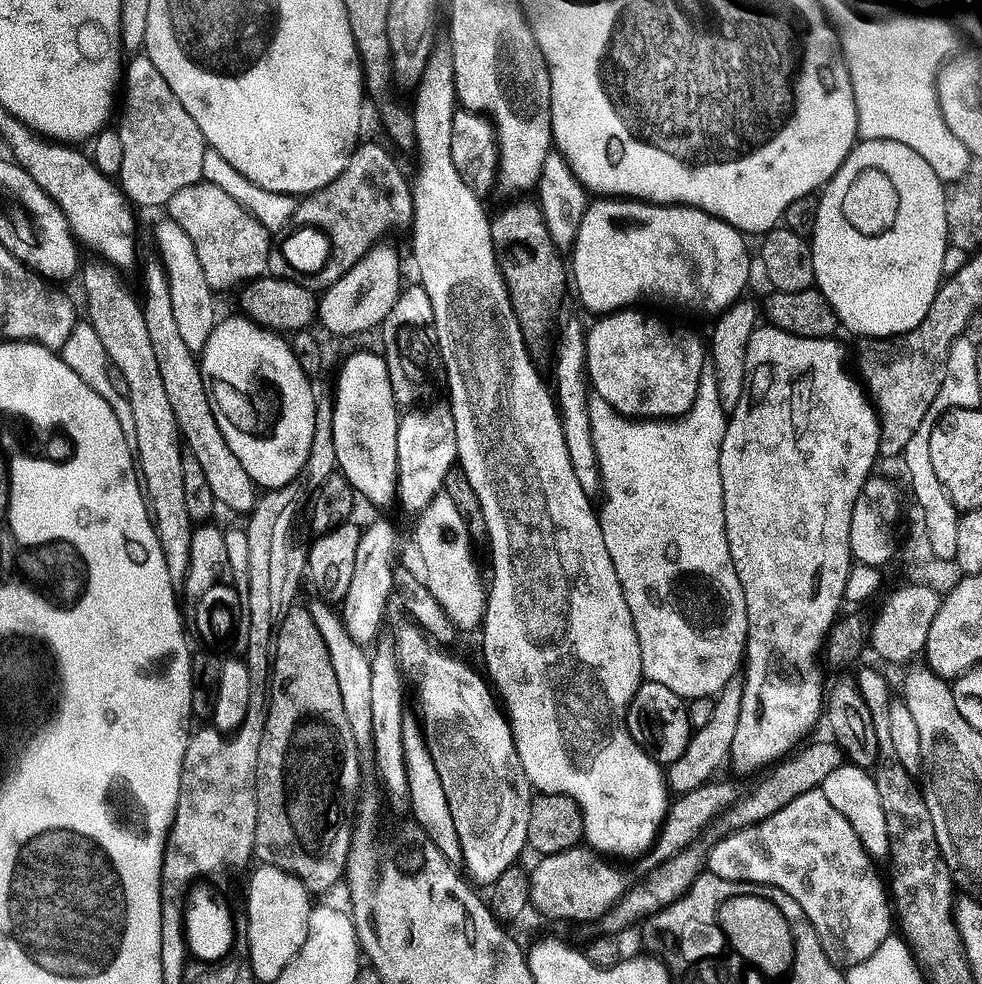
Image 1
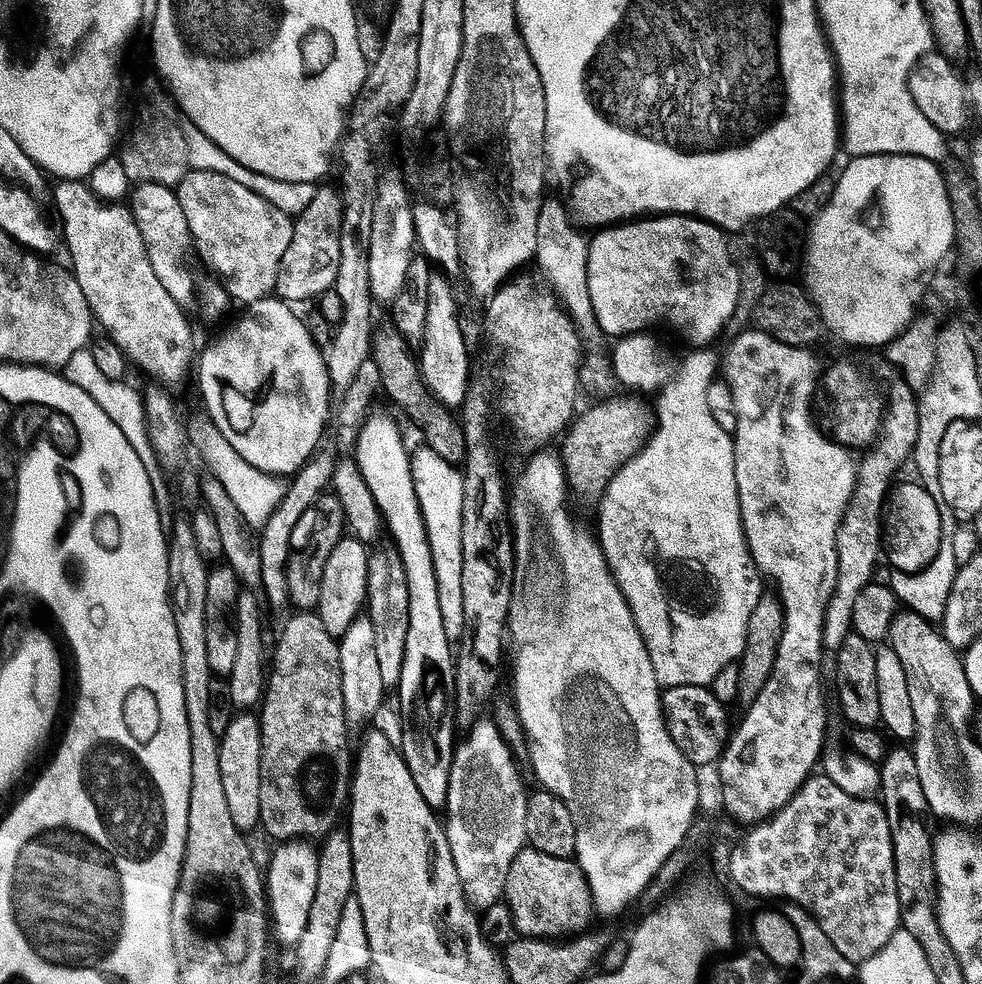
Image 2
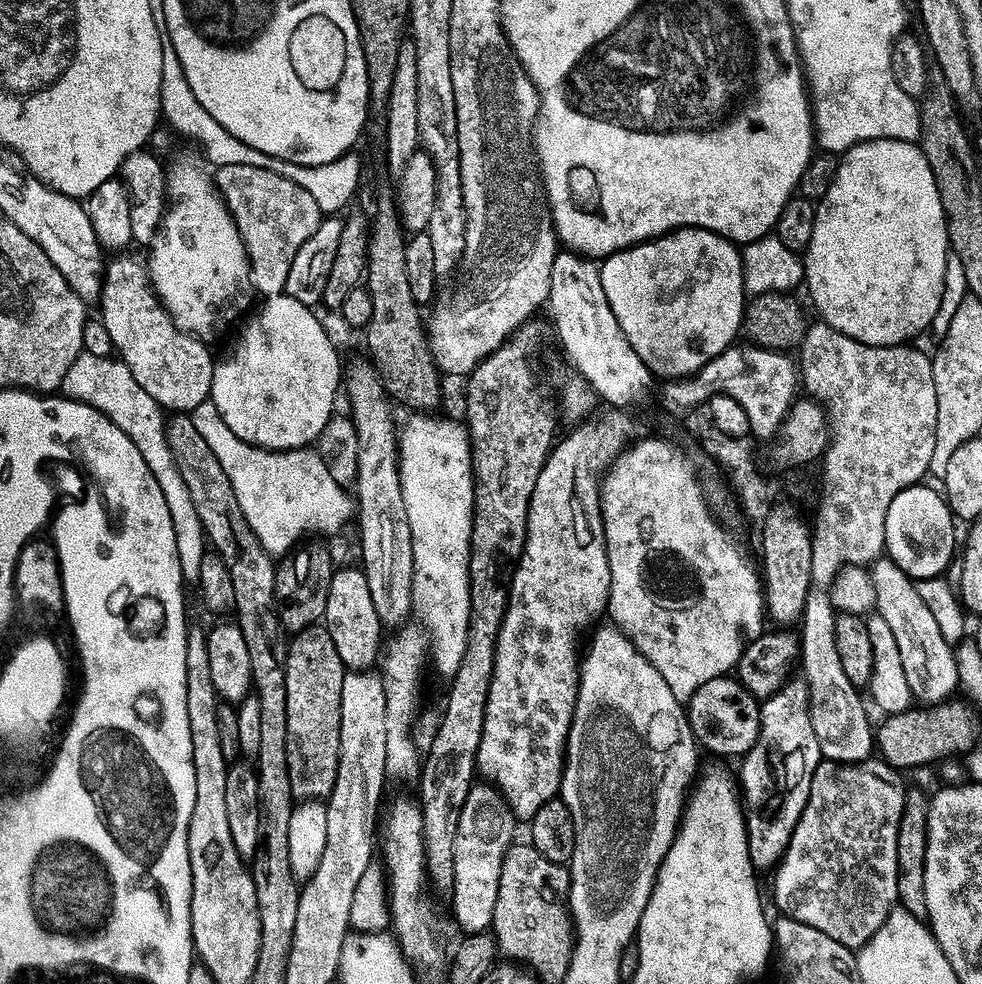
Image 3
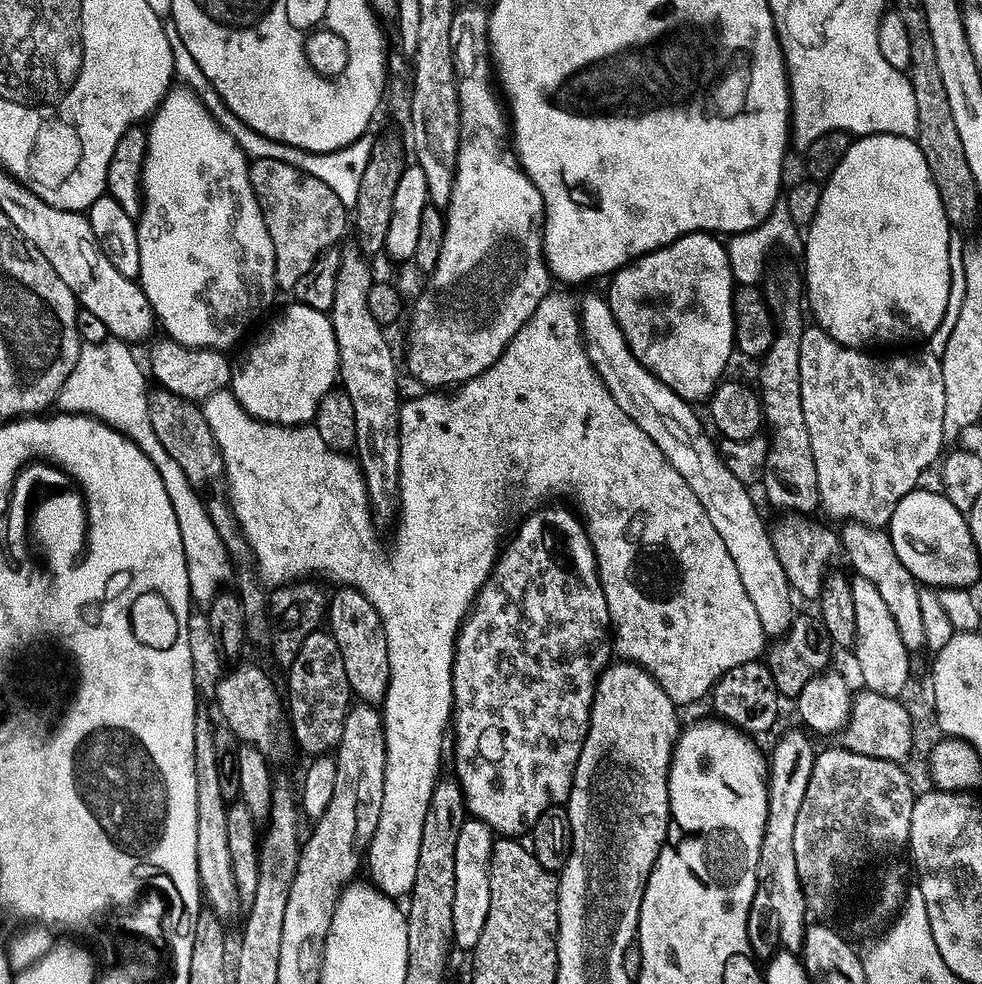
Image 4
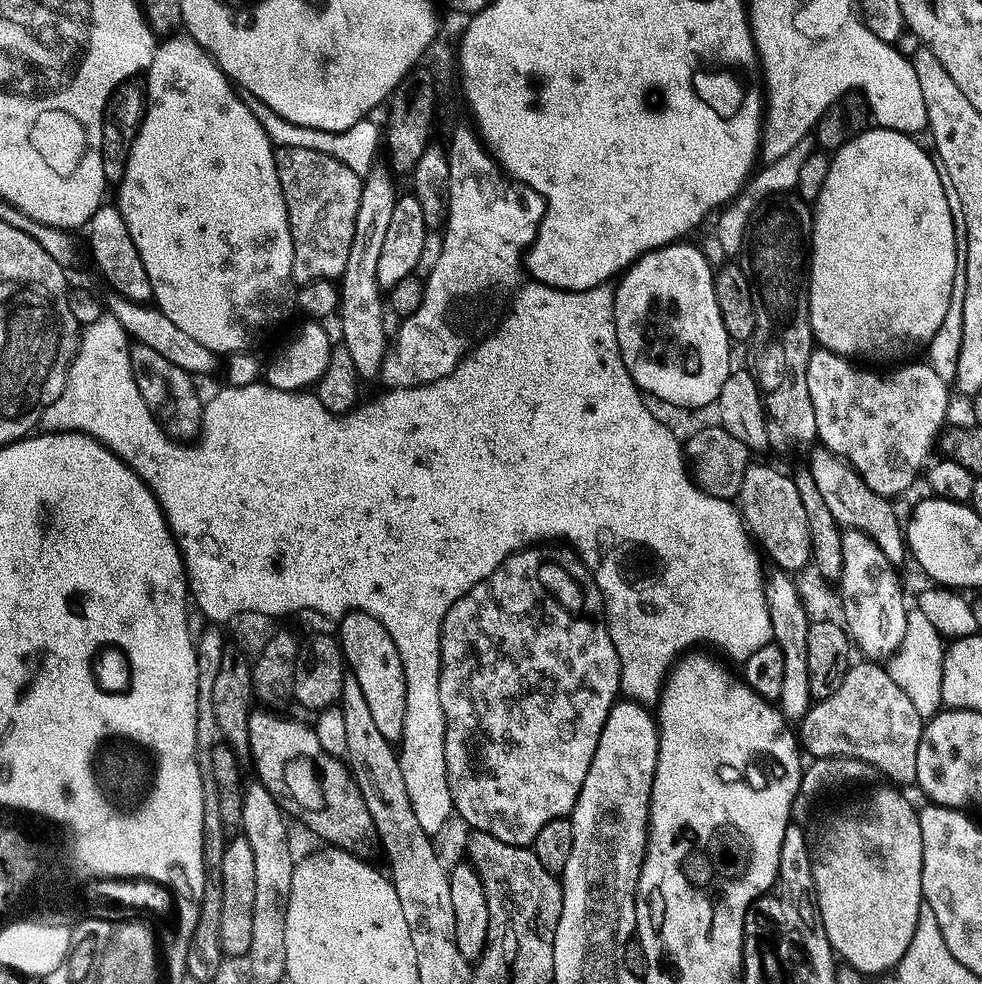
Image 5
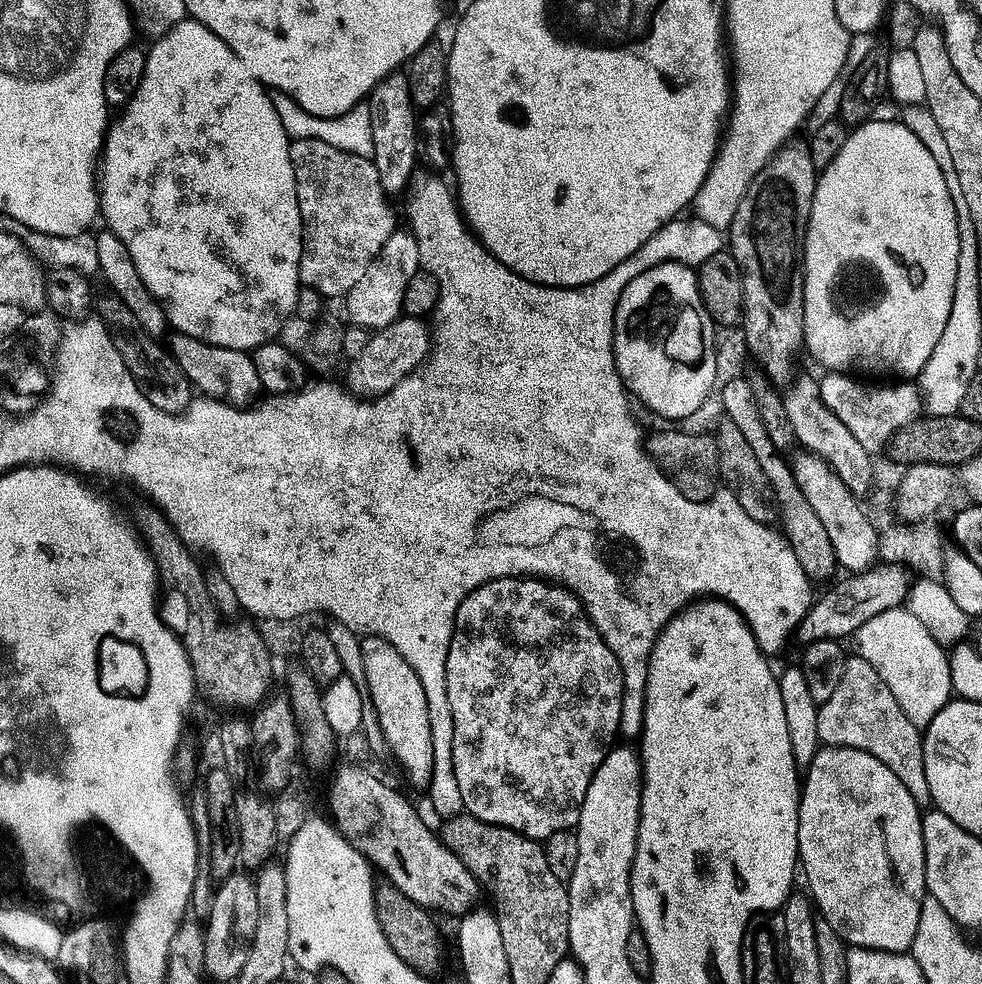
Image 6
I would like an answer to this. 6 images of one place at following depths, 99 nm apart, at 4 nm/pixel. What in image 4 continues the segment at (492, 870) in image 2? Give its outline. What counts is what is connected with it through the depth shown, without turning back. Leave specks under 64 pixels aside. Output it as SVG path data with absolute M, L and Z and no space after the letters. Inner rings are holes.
M469 818L464 821L458 834L458 850L454 862L457 877L454 881L454 934L455 947L471 953L482 938L482 930L486 930L486 918L490 918L490 870L492 855L497 837L490 826L482 821Z

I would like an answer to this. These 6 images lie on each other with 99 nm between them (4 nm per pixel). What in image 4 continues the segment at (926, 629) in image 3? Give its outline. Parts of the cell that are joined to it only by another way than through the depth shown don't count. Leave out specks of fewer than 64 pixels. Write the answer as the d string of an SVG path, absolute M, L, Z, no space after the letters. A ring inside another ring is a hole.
M848 522L843 525L843 551L846 560L852 563L853 573L869 579L882 594L883 601L890 606L890 611L898 624L902 642L909 650L923 649L927 645L926 629L922 622L921 585L912 577L910 570L902 566L902 561L895 553L894 542L887 531L878 528L867 528L864 524Z

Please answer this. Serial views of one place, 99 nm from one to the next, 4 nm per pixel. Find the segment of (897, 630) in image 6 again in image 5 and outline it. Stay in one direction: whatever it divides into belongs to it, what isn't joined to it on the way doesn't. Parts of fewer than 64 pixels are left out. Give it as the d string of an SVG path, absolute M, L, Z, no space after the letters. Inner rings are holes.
M919 608L909 611L907 626L905 640L898 653L889 661L888 669L894 682L905 691L910 702L917 707L918 714L925 720L929 720L943 709L942 670L946 644L928 616Z

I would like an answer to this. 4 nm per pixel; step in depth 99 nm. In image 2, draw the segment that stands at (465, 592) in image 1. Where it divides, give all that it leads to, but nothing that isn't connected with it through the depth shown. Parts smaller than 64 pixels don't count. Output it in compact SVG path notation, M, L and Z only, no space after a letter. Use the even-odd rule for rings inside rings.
M421 447L420 453L412 456L412 477L418 494L420 509L424 515L424 525L428 531L430 550L434 558L434 570L438 578L438 594L442 602L442 618L446 622L446 634L454 642L464 634L462 614L462 502L464 501L464 472L434 452L430 447Z

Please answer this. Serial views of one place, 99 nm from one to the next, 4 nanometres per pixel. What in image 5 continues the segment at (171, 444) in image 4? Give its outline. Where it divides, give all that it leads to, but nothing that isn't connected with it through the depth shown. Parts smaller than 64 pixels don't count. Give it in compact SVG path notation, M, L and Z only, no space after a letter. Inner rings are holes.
M133 343L132 379L138 386L146 406L152 411L153 418L163 428L165 434L177 442L192 442L199 437L204 426L205 401L200 401L197 381L183 372L174 362L166 362L158 350L152 350L145 344Z

